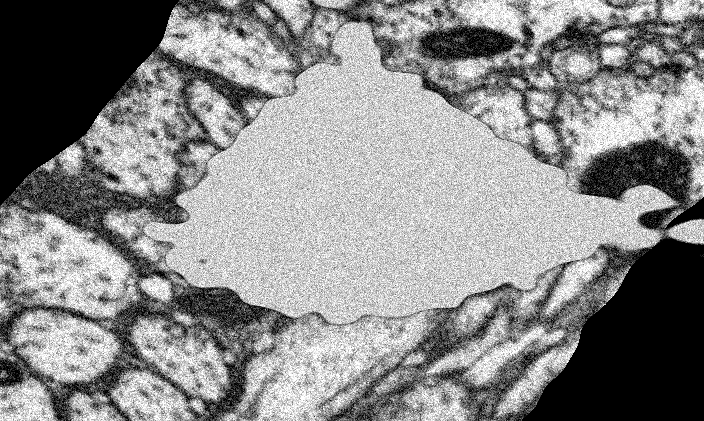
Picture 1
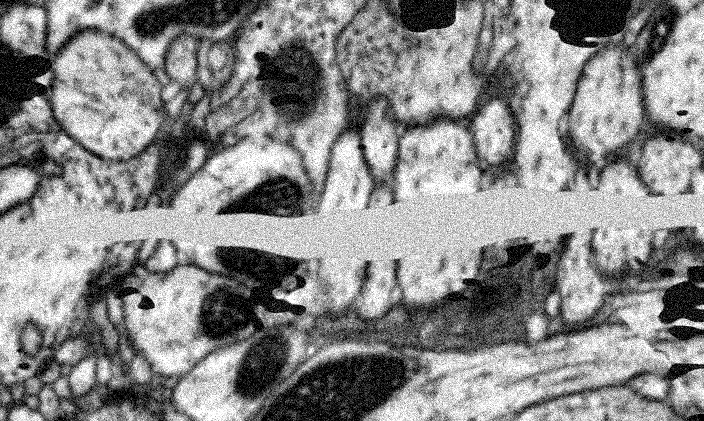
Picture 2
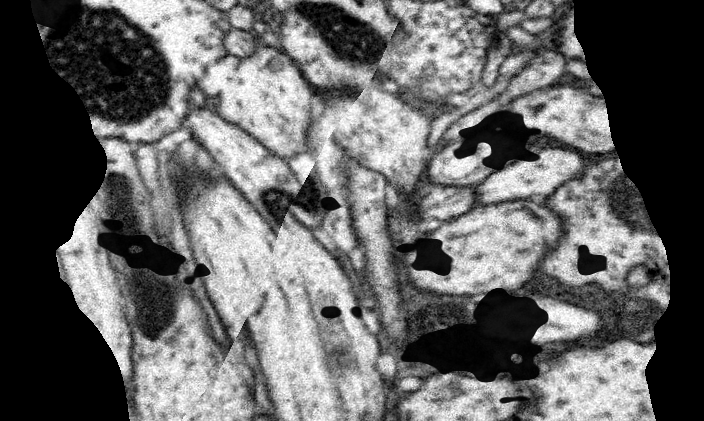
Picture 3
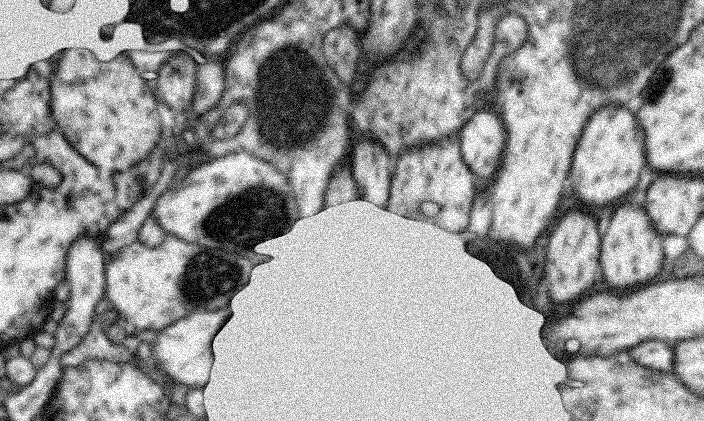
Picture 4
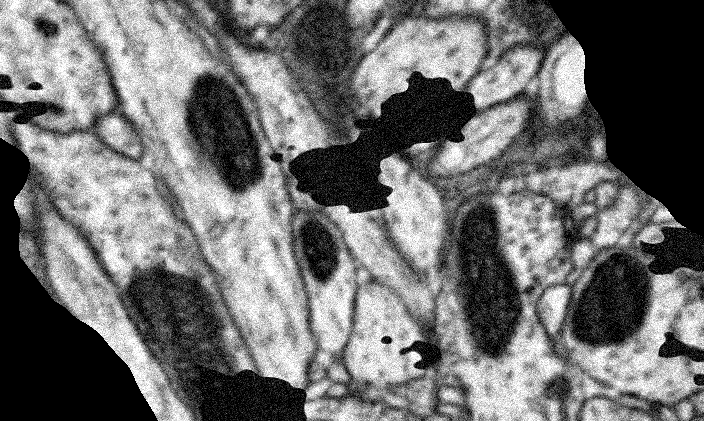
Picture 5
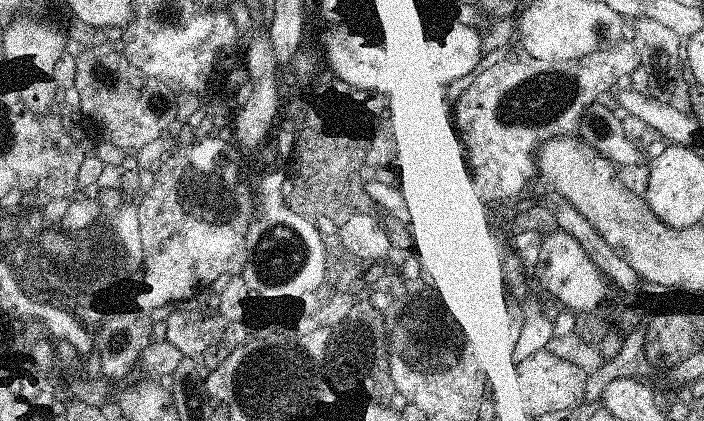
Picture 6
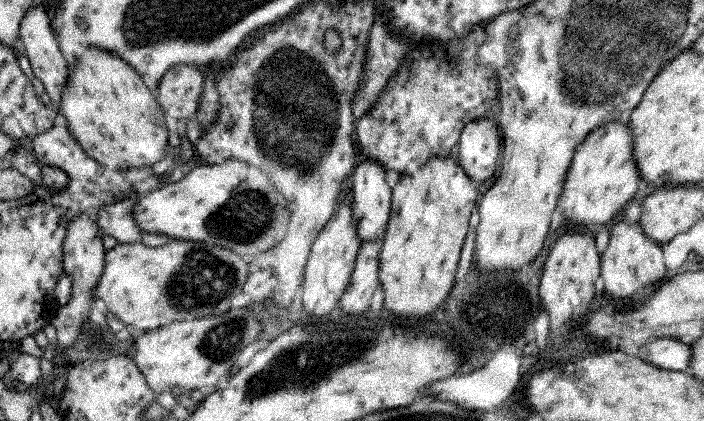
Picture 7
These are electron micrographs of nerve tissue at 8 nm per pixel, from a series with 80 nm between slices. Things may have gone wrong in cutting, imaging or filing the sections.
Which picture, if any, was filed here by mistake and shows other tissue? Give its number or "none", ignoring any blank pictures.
6

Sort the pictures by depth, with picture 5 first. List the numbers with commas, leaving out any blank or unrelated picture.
5, 3, 1, 2, 4, 7

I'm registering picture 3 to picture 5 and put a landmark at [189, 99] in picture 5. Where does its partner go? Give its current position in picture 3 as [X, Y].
[336, 394]

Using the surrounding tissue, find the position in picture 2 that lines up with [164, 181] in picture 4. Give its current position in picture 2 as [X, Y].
[172, 174]

